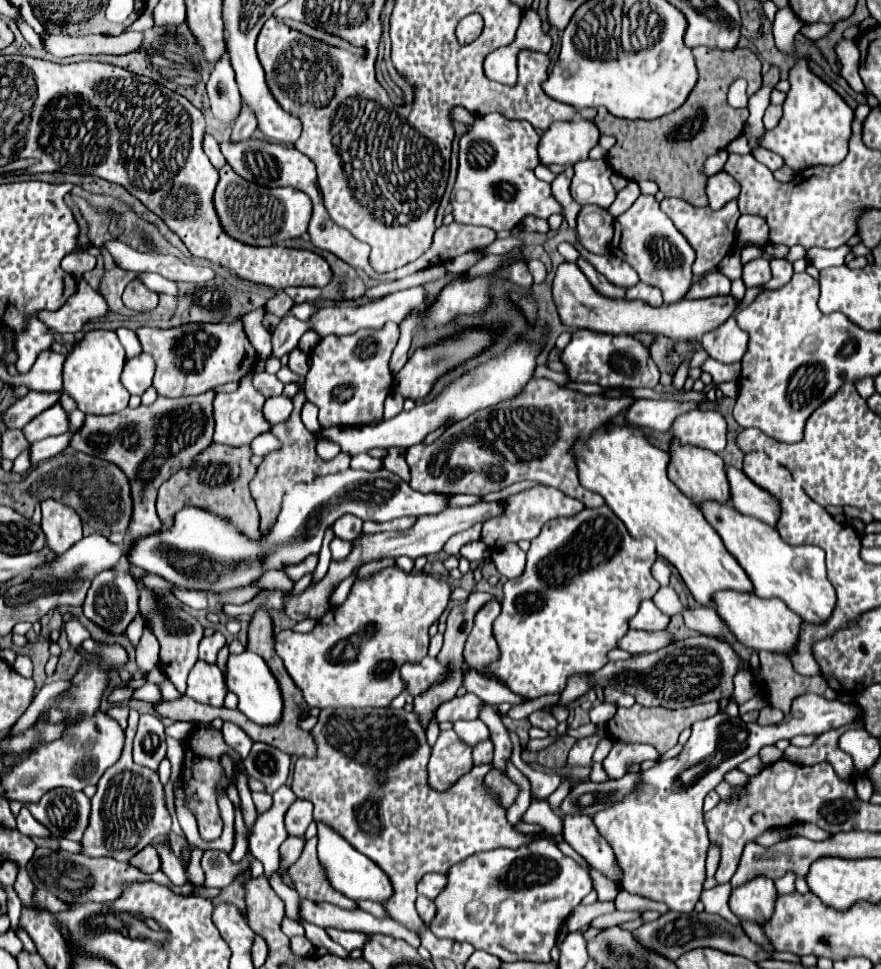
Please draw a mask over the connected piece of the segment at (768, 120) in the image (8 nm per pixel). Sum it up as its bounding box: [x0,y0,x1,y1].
[764,104,782,130]

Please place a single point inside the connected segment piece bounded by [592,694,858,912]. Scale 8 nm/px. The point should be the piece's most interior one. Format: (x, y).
(657, 833)

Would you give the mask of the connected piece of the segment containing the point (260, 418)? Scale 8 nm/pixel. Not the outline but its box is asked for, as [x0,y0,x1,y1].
[214,360,272,446]

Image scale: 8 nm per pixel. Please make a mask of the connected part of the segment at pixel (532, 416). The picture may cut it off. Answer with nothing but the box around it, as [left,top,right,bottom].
[406,378,632,508]

